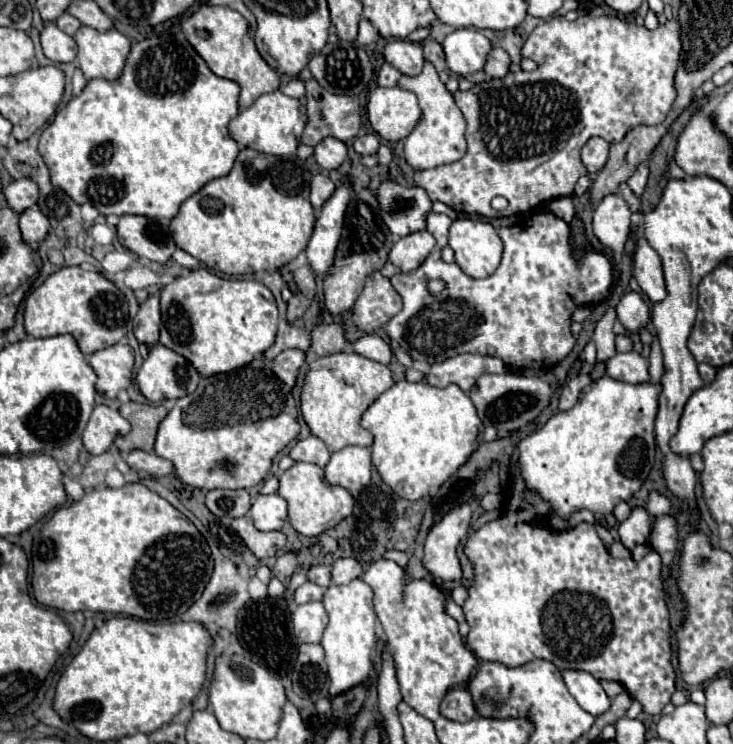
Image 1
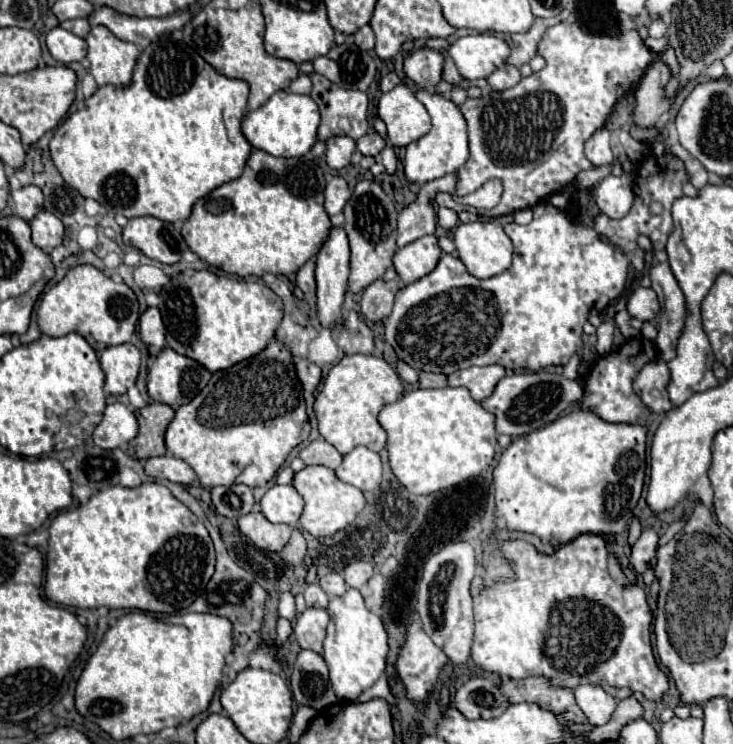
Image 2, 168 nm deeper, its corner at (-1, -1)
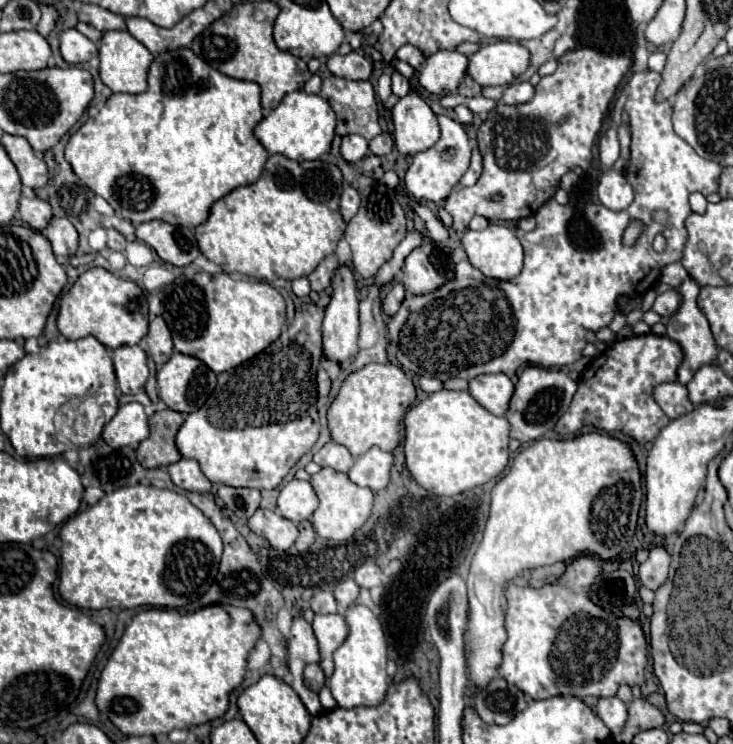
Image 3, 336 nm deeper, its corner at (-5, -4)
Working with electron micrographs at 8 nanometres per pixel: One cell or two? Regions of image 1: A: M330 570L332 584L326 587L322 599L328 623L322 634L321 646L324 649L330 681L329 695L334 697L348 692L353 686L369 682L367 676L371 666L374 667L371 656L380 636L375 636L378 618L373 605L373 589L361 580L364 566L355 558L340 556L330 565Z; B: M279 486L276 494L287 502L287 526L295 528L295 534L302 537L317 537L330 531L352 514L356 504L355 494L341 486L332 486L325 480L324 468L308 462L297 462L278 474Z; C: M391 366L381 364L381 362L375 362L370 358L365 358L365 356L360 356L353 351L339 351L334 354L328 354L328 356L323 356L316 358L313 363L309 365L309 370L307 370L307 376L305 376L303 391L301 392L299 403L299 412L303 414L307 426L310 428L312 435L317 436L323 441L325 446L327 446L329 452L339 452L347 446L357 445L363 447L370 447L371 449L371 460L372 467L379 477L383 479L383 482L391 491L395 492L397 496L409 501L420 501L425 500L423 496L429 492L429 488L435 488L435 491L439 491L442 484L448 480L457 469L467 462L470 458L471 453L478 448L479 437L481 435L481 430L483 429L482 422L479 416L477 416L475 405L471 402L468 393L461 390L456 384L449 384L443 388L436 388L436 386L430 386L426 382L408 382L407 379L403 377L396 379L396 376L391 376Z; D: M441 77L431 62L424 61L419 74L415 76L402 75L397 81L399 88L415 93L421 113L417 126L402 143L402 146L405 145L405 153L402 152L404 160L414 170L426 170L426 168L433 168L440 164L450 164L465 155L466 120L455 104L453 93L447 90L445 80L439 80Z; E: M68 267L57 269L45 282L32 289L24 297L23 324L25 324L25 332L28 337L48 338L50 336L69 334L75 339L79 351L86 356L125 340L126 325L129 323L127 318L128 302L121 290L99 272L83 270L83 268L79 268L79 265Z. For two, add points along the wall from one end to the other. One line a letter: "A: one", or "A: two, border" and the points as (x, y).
A: two, border (360, 577), (355, 577), (345, 584), (332, 584)
B: one
C: two, border (396, 379), (364, 410), (360, 417), (359, 423), (371, 435), (372, 442), (370, 447)
D: one
E: one

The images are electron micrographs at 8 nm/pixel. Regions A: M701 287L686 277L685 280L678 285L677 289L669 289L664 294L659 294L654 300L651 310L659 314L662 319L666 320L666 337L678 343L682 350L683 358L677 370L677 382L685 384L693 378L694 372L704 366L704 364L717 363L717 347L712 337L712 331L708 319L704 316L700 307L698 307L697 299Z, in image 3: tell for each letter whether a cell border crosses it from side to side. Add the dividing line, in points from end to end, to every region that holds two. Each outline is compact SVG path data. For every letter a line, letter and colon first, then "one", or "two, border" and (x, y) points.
A: two, border (677, 289), (676, 291), (680, 298), (679, 305), (667, 319)

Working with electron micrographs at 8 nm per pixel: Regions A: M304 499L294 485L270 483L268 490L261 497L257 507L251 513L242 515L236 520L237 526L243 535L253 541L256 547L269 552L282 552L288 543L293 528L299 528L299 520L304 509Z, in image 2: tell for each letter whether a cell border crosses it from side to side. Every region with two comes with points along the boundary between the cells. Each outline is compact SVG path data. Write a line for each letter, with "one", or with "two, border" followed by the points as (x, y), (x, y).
A: two, border (259, 509), (271, 522), (286, 523), (292, 528)

